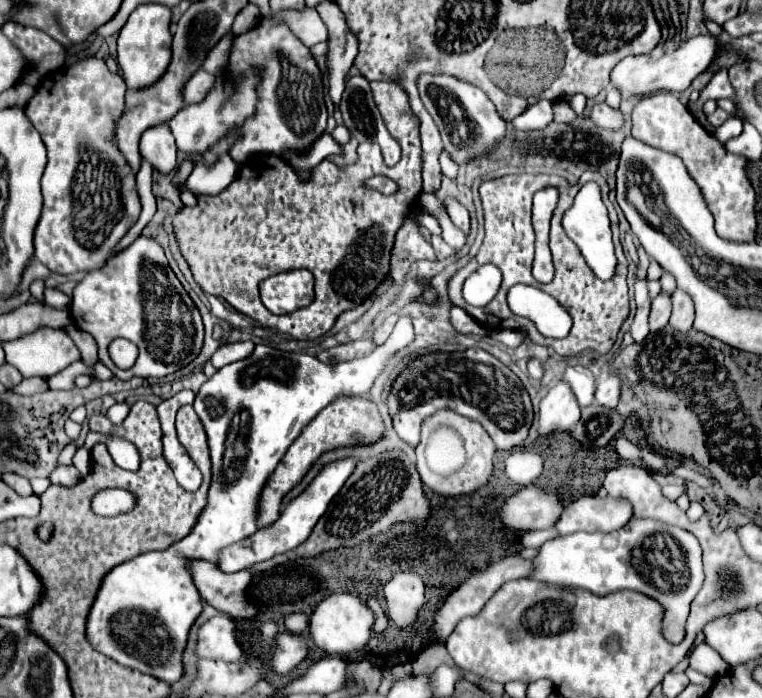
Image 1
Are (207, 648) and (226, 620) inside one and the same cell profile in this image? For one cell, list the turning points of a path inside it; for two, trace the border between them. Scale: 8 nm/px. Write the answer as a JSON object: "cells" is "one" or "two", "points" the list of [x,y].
{"cells":"one","points":[[214,631]]}

